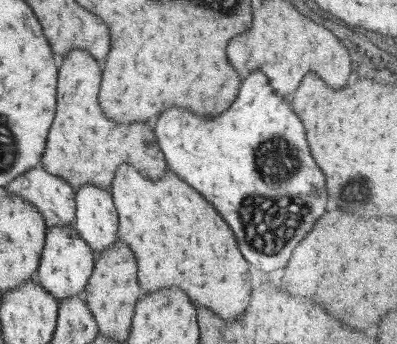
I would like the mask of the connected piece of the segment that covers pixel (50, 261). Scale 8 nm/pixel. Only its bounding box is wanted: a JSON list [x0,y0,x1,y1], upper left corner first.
[34,224,95,301]

